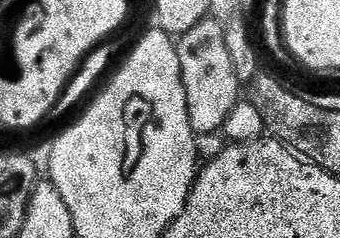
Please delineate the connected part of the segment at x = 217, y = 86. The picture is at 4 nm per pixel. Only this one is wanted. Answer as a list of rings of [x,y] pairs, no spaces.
[[[207,19],[196,23],[192,31],[177,38],[180,75],[184,79],[184,95],[188,99],[188,119],[195,134],[218,133],[224,119],[239,101],[240,84],[232,67],[225,42],[225,28],[220,22]]]

